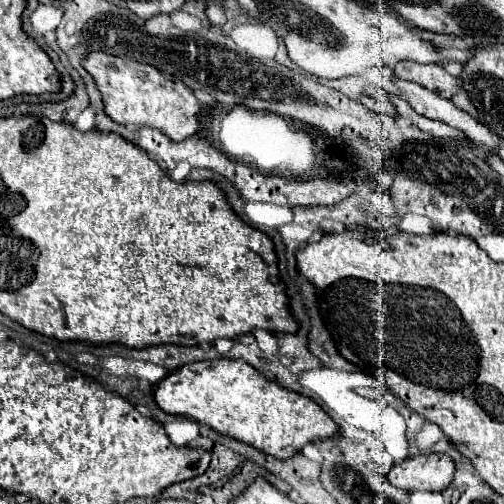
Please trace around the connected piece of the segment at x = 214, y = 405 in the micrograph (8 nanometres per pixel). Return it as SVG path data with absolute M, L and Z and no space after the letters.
M215 358L185 364L157 384L155 400L167 414L193 418L275 458L291 458L309 442L339 436L339 424L317 402L267 380L243 360Z

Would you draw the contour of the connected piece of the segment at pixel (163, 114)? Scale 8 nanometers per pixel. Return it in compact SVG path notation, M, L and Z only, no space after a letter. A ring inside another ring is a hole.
M91 52L81 64L95 78L99 92L103 94L105 112L115 122L157 128L173 142L185 140L199 130L199 116L205 106L195 98L193 90L173 74L163 74L151 64L137 62L133 58L119 58L107 52Z

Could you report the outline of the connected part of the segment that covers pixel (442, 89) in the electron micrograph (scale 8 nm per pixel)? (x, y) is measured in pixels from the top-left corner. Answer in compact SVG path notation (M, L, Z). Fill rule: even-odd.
M403 60L395 66L395 74L399 74L399 78L403 80L411 80L411 82L417 82L421 84L423 88L439 94L441 98L451 98L453 94L461 92L463 86L457 78L449 76L445 72L443 66L435 66L435 64L417 64L417 62L409 62L409 60Z

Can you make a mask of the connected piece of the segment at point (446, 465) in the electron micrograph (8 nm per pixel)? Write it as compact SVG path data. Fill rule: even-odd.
M419 454L395 464L389 482L403 490L445 490L453 482L455 462L447 454Z

